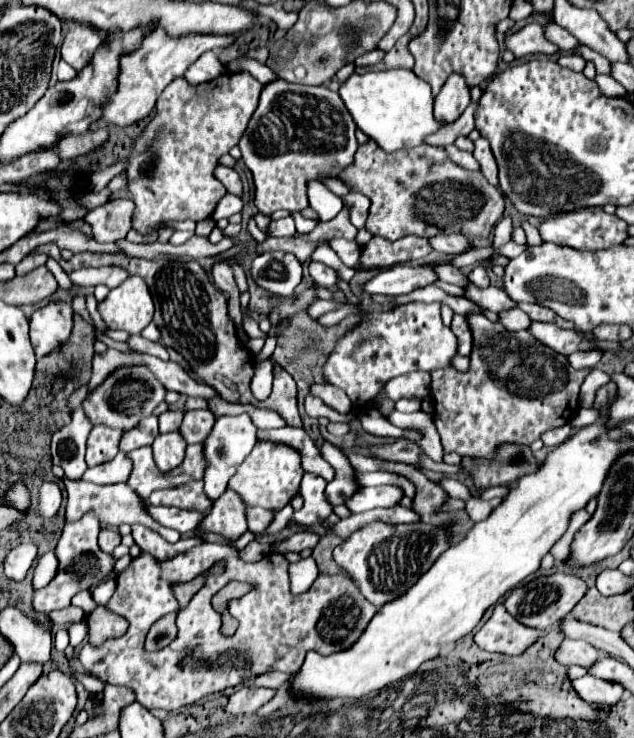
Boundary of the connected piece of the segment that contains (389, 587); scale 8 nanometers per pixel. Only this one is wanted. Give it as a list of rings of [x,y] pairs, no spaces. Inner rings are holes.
[[[373,522],[337,546],[333,550],[333,558],[353,578],[361,594],[375,608],[381,608],[383,604],[403,596],[449,546],[449,526],[431,526],[425,522],[391,526]]]

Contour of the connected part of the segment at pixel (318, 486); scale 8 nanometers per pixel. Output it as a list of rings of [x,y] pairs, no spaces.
[[[305,474],[301,480],[300,495],[303,498],[303,508],[291,516],[291,524],[313,530],[317,524],[323,524],[323,520],[333,512],[325,498],[325,478],[317,474]]]

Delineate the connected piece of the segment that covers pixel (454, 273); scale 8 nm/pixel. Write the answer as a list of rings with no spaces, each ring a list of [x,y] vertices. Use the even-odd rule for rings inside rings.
[[[439,266],[437,274],[443,282],[449,282],[449,284],[455,284],[455,286],[461,286],[461,288],[467,286],[467,282],[469,282],[467,276],[461,274],[461,270],[455,268],[455,266]]]

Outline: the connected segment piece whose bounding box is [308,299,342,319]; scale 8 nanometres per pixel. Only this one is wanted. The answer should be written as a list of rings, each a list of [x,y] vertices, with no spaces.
[[[317,300],[310,306],[308,313],[311,317],[317,319],[324,313],[336,310],[341,306],[342,304],[336,300]]]

